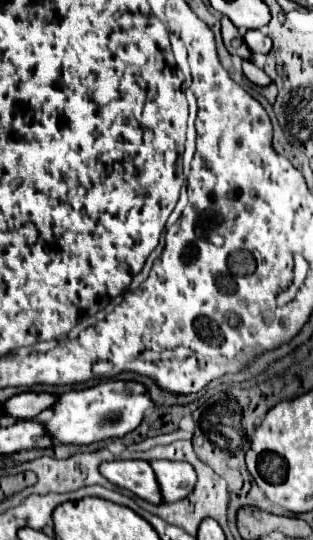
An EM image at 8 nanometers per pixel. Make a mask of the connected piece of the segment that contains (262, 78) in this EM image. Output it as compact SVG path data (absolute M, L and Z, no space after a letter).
M244 60L244 62L242 62L242 70L244 70L244 76L246 76L250 82L254 82L256 86L268 86L268 84L272 82L270 76L268 76L262 68L254 66L250 60Z

